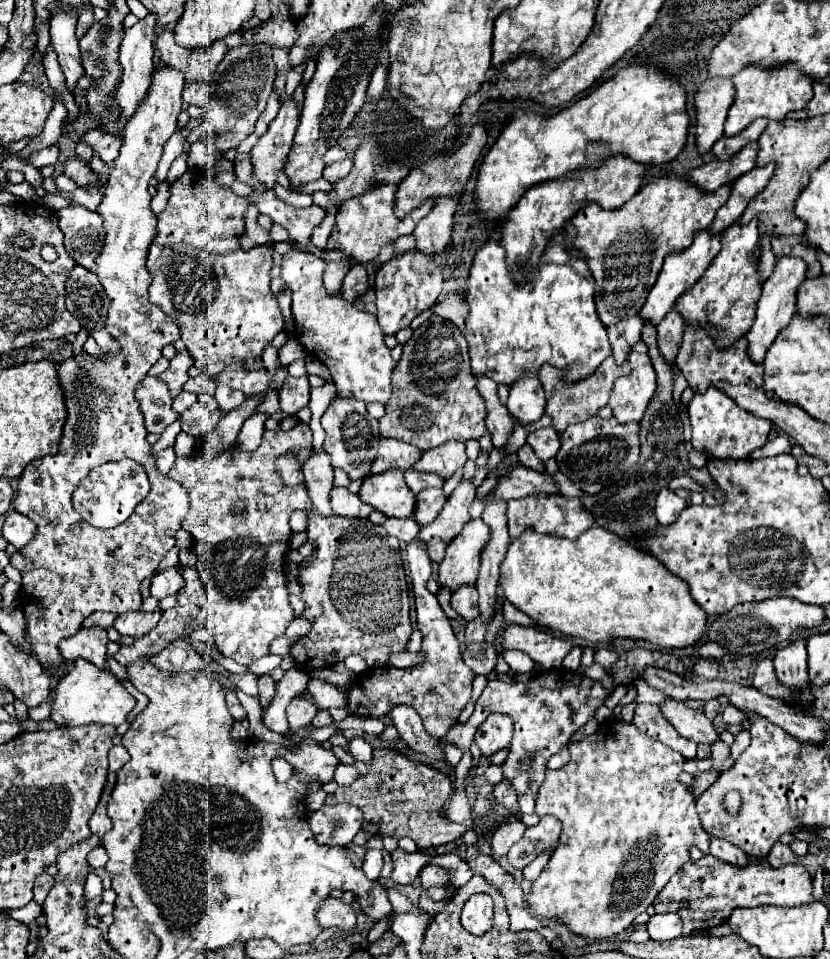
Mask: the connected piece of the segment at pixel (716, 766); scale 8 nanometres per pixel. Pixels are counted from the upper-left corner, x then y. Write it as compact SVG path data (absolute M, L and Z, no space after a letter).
M718 740L718 744L714 744L714 746L718 746L718 748L712 750L712 758L714 758L712 770L722 772L722 764L724 764L724 760L728 758L728 744L724 744L722 740Z

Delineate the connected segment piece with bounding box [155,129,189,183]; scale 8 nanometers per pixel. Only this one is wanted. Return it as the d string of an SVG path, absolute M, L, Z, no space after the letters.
M184 129L174 133L166 142L163 155L155 173L156 180L158 180L159 183L166 181L168 171L173 161L183 153L183 140L188 134L189 130Z

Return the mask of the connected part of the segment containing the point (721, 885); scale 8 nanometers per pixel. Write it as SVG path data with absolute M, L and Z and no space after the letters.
M702 856L698 862L684 864L678 876L672 876L658 892L654 900L656 912L676 912L682 918L682 936L694 930L708 930L724 924L734 908L756 908L756 906L800 906L814 902L812 876L802 864L786 864L772 868L766 864L748 864L746 868L728 868L714 856Z

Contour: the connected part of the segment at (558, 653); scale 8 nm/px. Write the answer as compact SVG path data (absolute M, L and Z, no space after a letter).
M516 624L508 626L502 636L504 650L520 650L528 654L534 662L542 664L544 670L558 668L564 656L572 650L572 646L574 646L572 638L554 636L544 630L516 626Z

